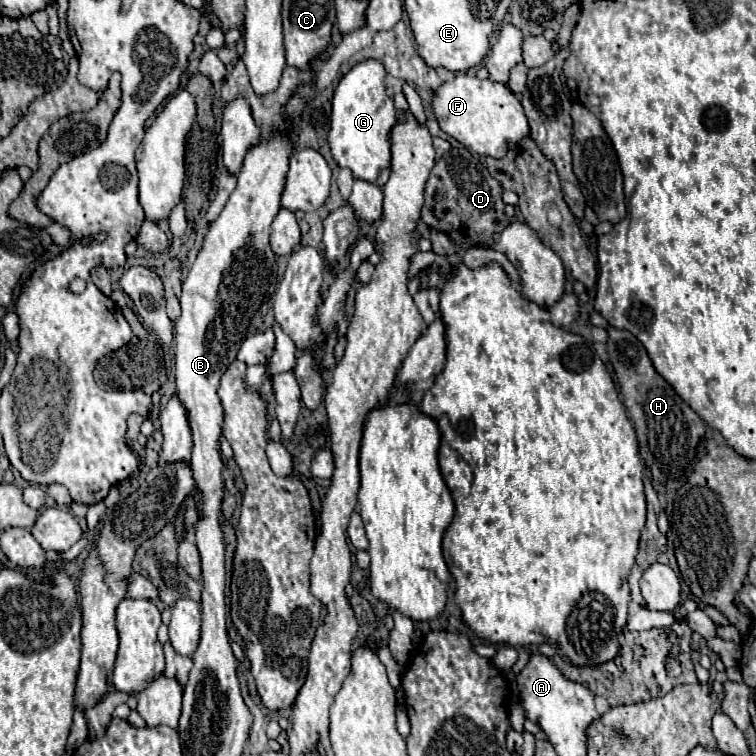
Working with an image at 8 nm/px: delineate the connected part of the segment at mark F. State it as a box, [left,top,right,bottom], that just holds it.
[433,73,529,159]

